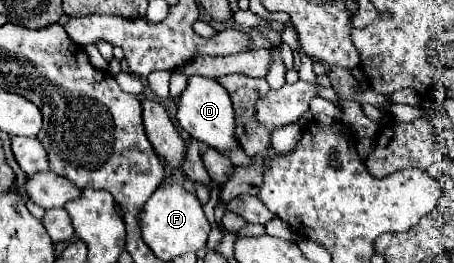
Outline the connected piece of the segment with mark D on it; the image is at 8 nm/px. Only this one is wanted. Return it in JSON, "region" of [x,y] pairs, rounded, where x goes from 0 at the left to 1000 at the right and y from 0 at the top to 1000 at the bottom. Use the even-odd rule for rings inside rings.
{"region":[[[419,293],[414,300],[414,331],[410,346],[396,361],[392,376],[392,468],[396,483],[432,536],[445,536],[454,551],[463,551],[467,567],[502,589],[502,574],[529,559],[515,513],[515,483],[520,483],[520,452],[515,452],[515,407],[507,384],[502,346],[467,293]]]}

